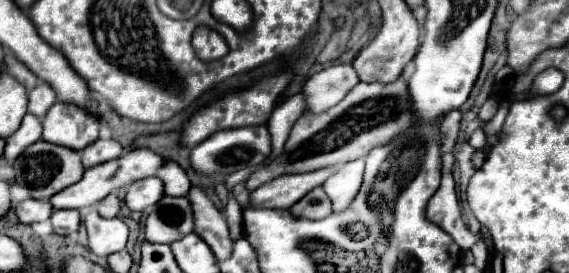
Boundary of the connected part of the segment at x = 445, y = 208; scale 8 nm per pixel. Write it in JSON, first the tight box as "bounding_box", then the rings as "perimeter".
{"bounding_box":[427,152,481,250],"perimeter":[[[450,152],[442,157],[441,186],[437,194],[433,194],[433,198],[429,200],[427,218],[437,226],[441,226],[447,234],[451,234],[451,238],[459,244],[461,250],[471,250],[481,240],[481,236],[475,236],[461,220],[451,168],[453,168],[453,154]]]}

